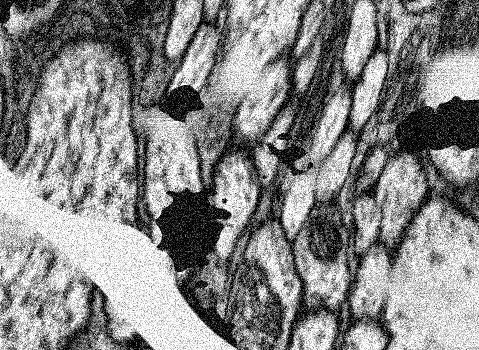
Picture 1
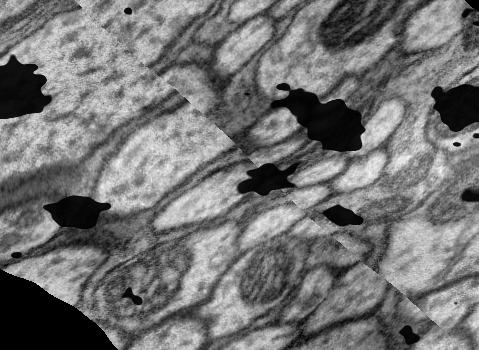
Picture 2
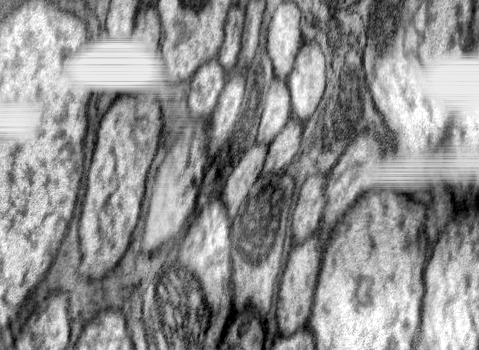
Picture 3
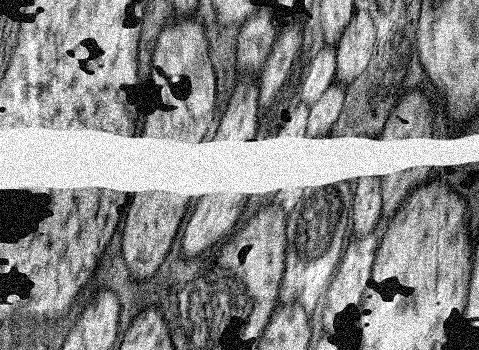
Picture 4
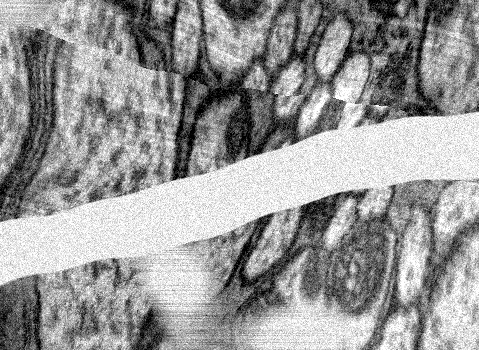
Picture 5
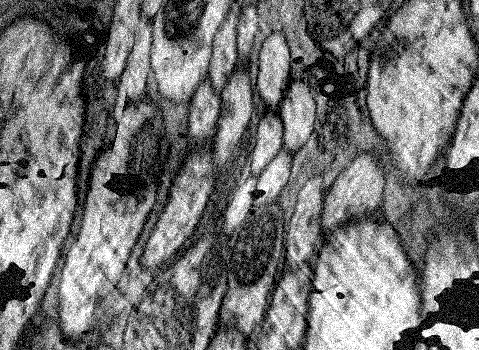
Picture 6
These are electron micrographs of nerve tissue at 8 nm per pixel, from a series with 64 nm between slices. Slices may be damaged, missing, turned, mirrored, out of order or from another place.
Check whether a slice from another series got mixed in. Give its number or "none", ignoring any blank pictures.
none

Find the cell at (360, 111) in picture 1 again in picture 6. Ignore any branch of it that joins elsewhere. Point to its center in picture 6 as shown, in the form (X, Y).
(298, 112)

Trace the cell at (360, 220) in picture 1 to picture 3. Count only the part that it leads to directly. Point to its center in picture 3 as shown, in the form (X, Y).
(308, 211)

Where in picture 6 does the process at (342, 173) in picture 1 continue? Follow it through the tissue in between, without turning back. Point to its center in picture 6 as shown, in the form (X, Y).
(270, 183)

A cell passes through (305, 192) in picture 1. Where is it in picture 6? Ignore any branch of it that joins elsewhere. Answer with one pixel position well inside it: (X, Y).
(242, 202)

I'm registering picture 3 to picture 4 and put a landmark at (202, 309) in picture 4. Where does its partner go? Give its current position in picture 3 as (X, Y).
(162, 313)

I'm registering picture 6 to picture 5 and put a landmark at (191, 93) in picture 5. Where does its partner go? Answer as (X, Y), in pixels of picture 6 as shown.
(91, 144)

